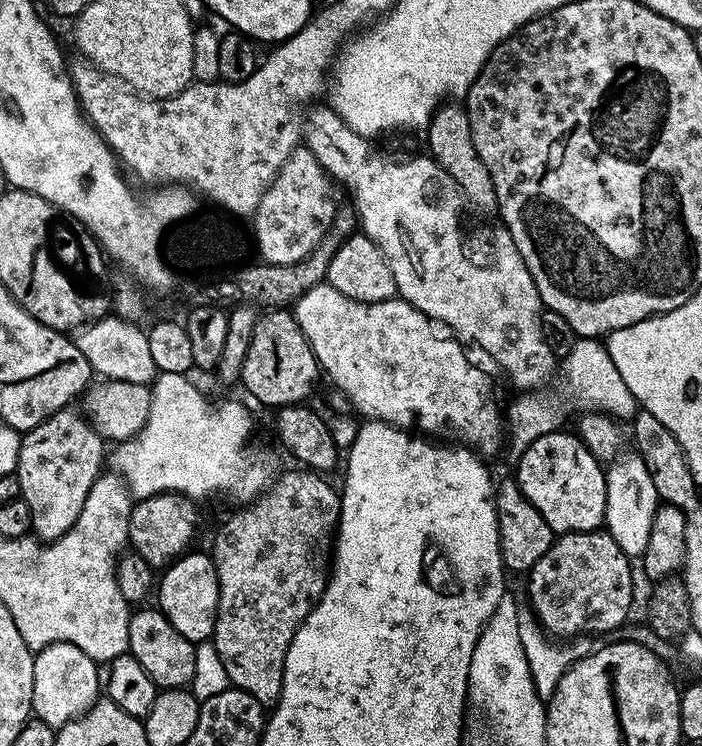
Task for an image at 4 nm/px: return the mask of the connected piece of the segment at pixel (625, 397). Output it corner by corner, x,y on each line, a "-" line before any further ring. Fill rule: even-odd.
579,337
572,343
574,344
568,354
562,358
564,396
560,396
556,390
546,388
535,395
537,398
518,398
505,409
507,438
504,455
506,454
509,463
515,464
519,461
531,442
537,441
544,434
559,431
565,425
563,422
570,412
570,407
584,406
588,408
587,411
609,415
622,422
631,421
635,417
638,411
636,399
628,391
607,347
595,337

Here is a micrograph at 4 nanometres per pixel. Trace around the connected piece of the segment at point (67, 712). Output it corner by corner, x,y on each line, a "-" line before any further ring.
51,644
35,653
34,694
32,711
35,719
49,724
53,730
70,722
96,703
102,692
102,672
97,661
91,660
73,644

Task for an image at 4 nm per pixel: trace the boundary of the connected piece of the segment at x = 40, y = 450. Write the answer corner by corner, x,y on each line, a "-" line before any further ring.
61,410
52,415
49,420
44,420
38,426
34,426
30,431
23,433
20,442
20,453
18,454
18,462
16,463
15,475
20,483
20,499
26,502
26,506
30,506
30,514
32,515
32,532
35,533
41,541
57,540
62,538
62,534
66,534
66,530
70,530
70,526
74,526
74,522
78,522
78,514
82,514
82,506
86,506
86,494
90,494
90,490
94,486
94,482
102,475
103,464
106,464
106,441
99,435
89,423
87,419
79,411

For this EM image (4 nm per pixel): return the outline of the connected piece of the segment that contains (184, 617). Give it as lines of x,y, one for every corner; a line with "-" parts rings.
189,550
163,569
161,576
164,577
158,580
158,607
170,626
187,640
211,641
218,614
218,574
211,555
207,551

